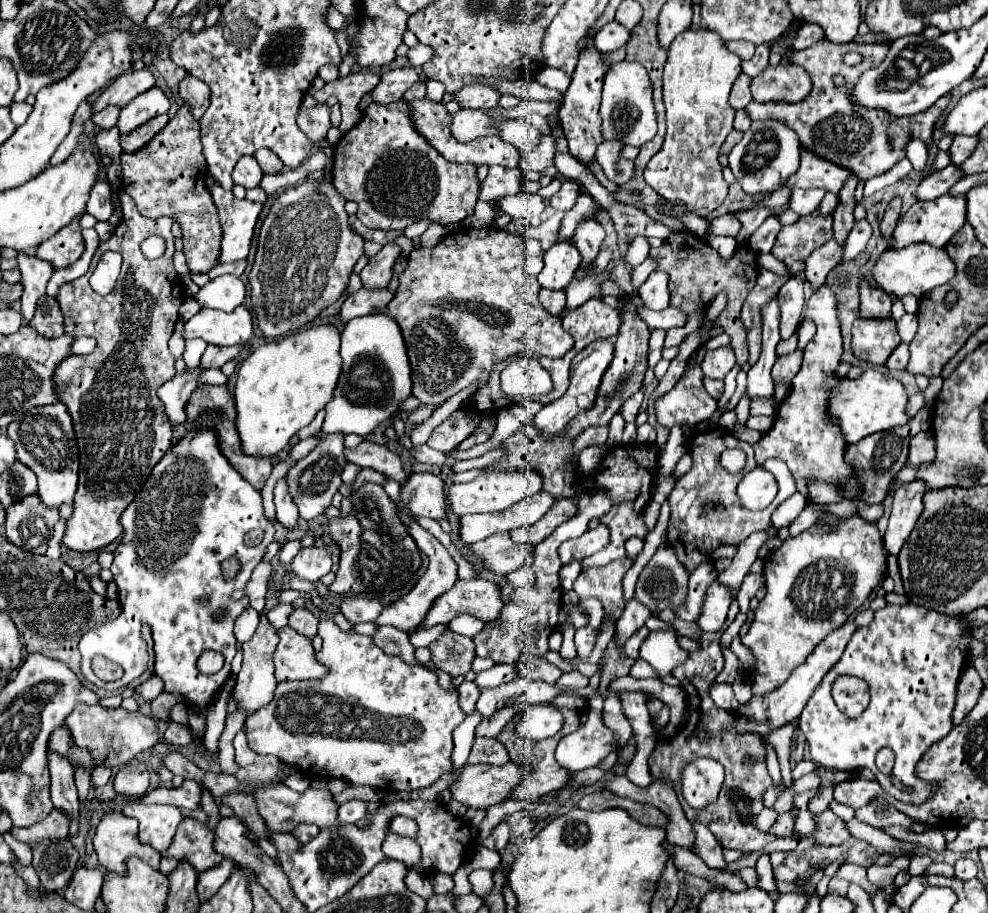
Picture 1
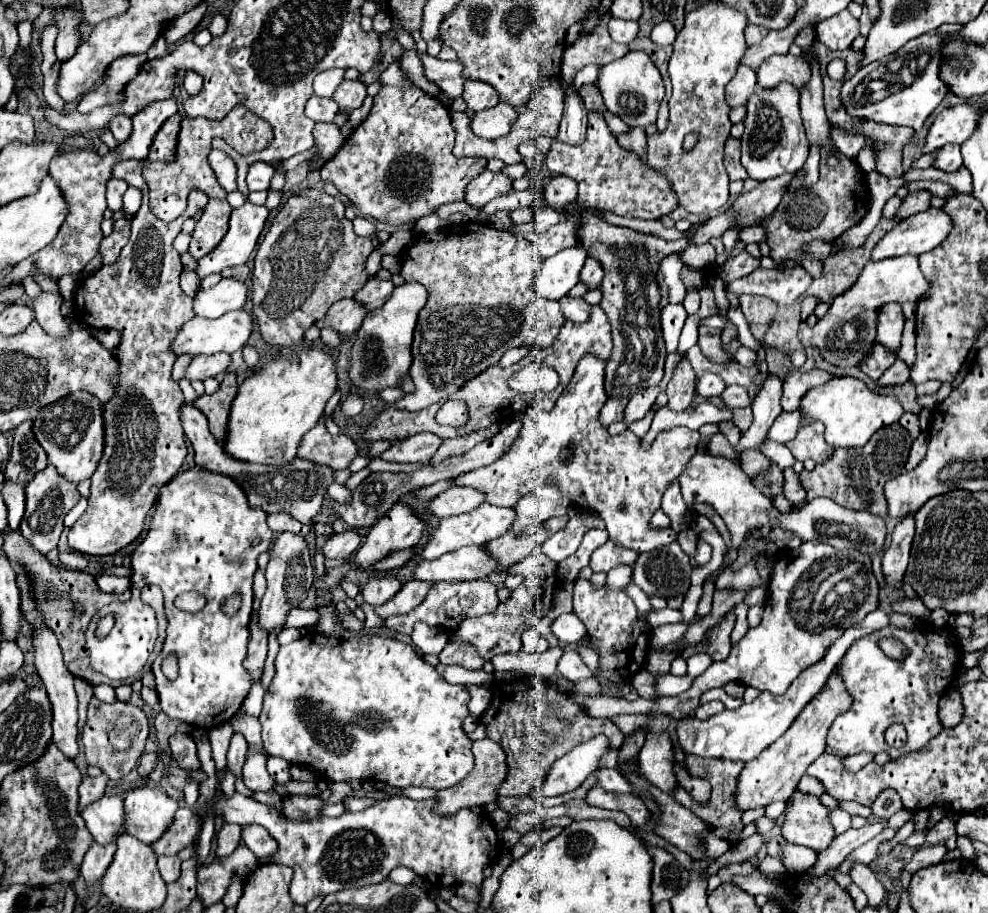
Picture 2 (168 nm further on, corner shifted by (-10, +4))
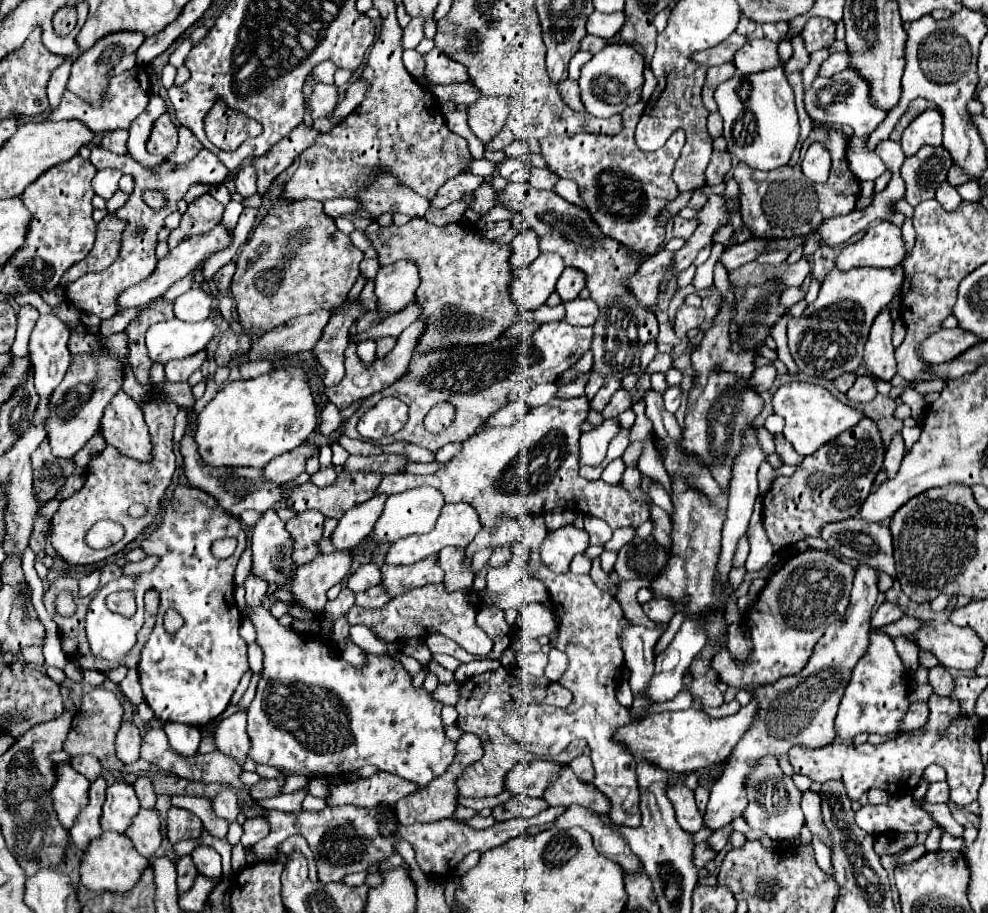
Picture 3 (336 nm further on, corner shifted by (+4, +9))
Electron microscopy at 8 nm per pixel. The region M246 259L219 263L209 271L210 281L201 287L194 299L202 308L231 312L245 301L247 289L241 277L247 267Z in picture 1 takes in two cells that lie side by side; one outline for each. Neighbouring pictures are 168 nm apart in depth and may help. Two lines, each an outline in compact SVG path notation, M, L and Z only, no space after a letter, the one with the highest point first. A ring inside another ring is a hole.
M246 259L240 261L232 261L230 263L219 263L213 270L209 271L207 275L209 278L213 279L214 277L220 277L223 274L233 274L236 277L241 277L247 267L248 262Z
M223 274L210 279L194 299L199 301L202 308L218 309L231 312L245 301L247 289L245 283L233 274Z

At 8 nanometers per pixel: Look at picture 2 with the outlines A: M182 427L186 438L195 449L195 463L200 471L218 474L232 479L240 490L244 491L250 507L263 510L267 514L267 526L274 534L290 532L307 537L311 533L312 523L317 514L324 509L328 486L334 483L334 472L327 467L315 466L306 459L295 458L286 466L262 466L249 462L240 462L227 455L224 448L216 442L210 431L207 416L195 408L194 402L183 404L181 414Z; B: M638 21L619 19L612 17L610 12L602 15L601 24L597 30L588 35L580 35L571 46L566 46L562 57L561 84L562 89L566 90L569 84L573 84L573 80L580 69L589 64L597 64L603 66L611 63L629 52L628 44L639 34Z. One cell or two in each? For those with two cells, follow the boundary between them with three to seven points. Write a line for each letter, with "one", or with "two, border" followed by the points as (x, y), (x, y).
A: two, border (267, 515), (283, 511), (311, 526)
B: two, border (612, 17), (605, 25), (607, 33), (616, 42), (627, 45)

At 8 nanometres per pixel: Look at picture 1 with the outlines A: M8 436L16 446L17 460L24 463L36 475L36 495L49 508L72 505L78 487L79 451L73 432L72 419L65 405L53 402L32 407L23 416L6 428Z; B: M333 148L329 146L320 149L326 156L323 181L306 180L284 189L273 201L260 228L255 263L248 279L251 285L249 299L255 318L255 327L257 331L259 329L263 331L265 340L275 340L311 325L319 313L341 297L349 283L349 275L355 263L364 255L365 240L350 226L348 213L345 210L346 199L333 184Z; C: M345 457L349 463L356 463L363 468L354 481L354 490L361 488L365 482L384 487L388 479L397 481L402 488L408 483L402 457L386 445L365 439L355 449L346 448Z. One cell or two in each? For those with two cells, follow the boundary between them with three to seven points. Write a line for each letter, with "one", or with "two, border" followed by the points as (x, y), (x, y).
A: one
B: one
C: two, border (363, 468), (373, 468), (382, 472), (388, 478)

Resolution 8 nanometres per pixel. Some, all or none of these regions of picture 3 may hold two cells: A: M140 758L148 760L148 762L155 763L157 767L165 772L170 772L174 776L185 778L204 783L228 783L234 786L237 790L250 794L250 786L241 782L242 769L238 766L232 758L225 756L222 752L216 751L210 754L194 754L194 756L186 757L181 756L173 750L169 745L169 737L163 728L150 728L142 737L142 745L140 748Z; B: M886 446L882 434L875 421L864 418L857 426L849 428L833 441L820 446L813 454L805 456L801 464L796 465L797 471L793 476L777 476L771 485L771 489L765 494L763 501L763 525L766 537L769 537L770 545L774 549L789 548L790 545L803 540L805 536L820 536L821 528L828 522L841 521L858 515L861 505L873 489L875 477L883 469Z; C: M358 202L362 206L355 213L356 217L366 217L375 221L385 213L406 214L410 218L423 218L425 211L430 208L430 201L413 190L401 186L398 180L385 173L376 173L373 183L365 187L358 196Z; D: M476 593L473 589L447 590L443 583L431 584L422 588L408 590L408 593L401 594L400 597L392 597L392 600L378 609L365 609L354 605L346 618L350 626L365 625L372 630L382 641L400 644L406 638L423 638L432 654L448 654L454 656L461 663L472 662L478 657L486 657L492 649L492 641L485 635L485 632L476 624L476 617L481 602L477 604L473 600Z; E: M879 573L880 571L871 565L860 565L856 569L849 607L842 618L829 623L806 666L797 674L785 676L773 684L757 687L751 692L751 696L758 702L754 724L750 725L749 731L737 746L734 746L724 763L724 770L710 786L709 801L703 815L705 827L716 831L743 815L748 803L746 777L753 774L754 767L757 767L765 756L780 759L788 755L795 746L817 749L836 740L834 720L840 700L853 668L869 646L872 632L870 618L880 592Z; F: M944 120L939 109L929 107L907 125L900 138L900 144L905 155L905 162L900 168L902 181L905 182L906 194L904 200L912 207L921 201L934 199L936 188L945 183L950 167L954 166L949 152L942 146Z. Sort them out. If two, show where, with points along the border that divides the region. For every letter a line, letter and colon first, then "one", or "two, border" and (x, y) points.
A: one
B: one
C: one
D: two, border (425, 639), (432, 633), (440, 632), (456, 641), (464, 649), (478, 656)
E: one
F: two, border (941, 145), (924, 144), (915, 153), (906, 157)

